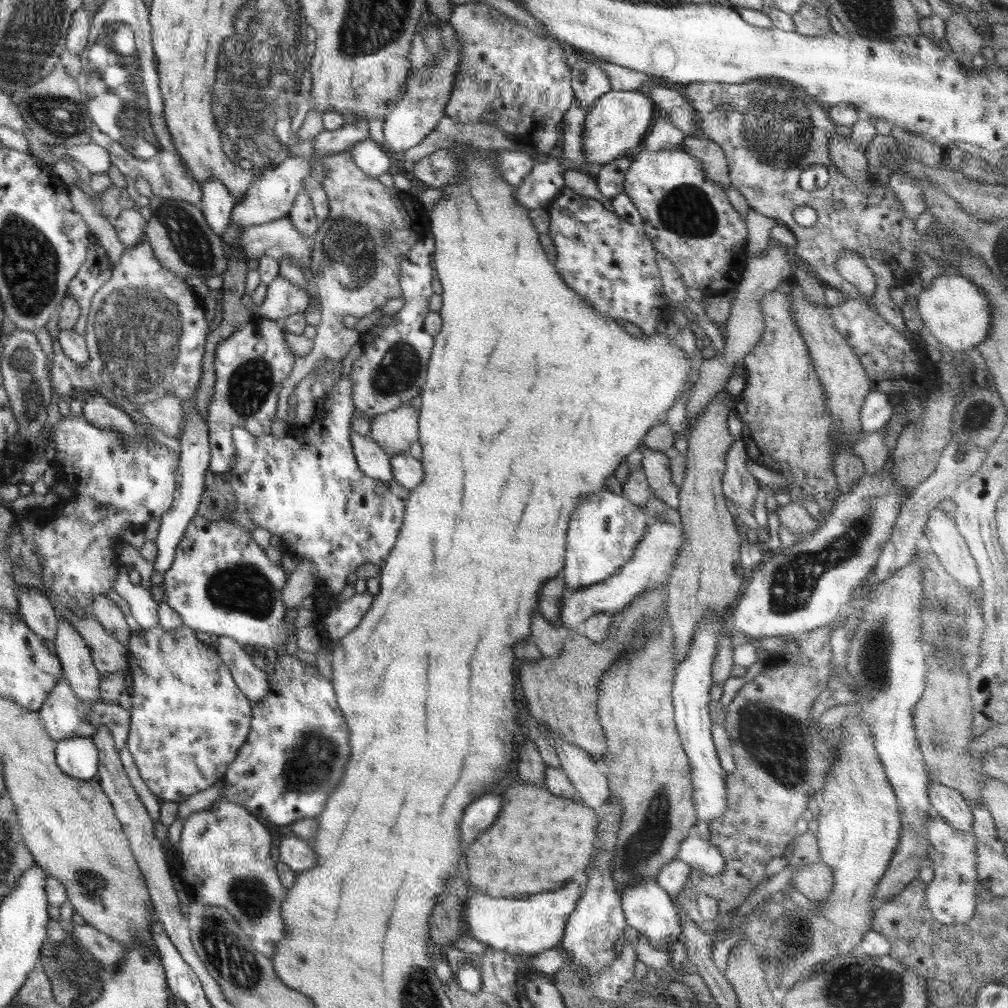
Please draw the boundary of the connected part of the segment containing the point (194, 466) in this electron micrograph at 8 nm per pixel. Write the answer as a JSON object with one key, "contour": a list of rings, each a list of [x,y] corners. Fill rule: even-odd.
{"contour":[[[194,406],[187,414],[186,424],[178,435],[180,450],[178,468],[176,469],[174,500],[170,509],[162,516],[160,529],[156,535],[157,557],[154,560],[154,571],[166,572],[172,565],[176,547],[184,536],[184,531],[190,520],[197,514],[201,495],[205,491],[204,476],[210,464],[210,434],[206,421],[201,417]]]}

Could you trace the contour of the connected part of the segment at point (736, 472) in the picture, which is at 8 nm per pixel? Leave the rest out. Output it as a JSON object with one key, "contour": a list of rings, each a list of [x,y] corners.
{"contour":[[[744,440],[735,441],[726,451],[726,471],[722,475],[723,495],[733,504],[746,511],[754,512],[755,499],[760,483],[746,469],[748,453]]]}

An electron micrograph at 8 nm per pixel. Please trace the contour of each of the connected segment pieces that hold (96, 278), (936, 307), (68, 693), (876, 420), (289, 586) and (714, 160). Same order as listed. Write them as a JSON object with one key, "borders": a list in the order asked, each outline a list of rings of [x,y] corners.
{"borders":[[[[95,242],[90,244],[89,256],[86,257],[86,263],[81,267],[81,271],[77,274],[70,286],[70,298],[74,298],[79,305],[81,314],[78,322],[74,324],[73,328],[78,334],[86,334],[86,321],[89,318],[89,309],[92,303],[92,298],[95,296],[97,290],[105,285],[110,277],[110,254],[104,250],[100,243]]],[[[942,274],[932,280],[930,288],[924,289],[917,296],[917,308],[924,327],[946,346],[946,352],[967,354],[974,346],[986,340],[993,323],[993,308],[986,294],[974,282],[962,276]]],[[[64,677],[54,686],[53,692],[46,698],[45,704],[37,711],[37,714],[51,740],[62,741],[72,737],[84,737],[94,740],[96,739],[95,735],[97,731],[103,727],[113,736],[114,747],[116,747],[118,754],[126,747],[131,724],[130,709],[126,710],[119,703],[110,704],[102,700],[90,706],[90,704],[82,702],[76,696],[74,690],[72,690],[70,684],[66,682]]],[[[870,390],[870,392],[866,395],[866,398],[864,398],[864,402],[859,412],[861,429],[866,433],[879,431],[884,425],[889,422],[892,414],[893,404],[888,402],[888,396],[882,395],[880,392]]],[[[300,561],[282,588],[282,601],[286,610],[301,607],[304,598],[314,593],[318,583],[318,573],[312,561]]],[[[699,134],[685,137],[680,147],[702,161],[702,169],[708,178],[728,190],[731,182],[729,179],[729,166],[722,147],[710,139]]]]}

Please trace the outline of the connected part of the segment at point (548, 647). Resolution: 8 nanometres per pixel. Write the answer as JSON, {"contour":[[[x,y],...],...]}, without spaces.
{"contour":[[[534,609],[532,613],[530,630],[532,630],[530,641],[538,646],[543,656],[556,657],[562,651],[564,632],[560,630],[560,627],[548,622],[539,609]]]}

